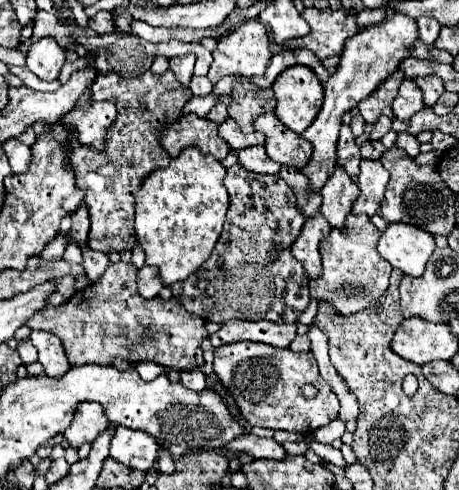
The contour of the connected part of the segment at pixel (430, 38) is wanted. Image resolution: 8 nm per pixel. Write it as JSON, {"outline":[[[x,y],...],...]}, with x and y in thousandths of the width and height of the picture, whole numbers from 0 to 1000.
{"outline":[[[919,33],[919,37],[911,37],[911,65],[915,65],[919,86],[946,90],[946,82],[959,65],[959,49],[946,45],[946,37],[937,37],[937,33]]]}

